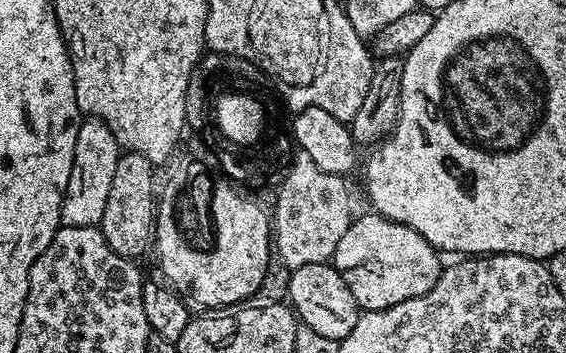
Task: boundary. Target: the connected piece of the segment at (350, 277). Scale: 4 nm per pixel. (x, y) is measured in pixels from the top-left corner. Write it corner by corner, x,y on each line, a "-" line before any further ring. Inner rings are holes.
376,213
358,214
347,233
335,245
331,260
333,267
351,289
362,312
391,309
411,297
427,293
439,281
443,270
442,256
415,229
396,223

